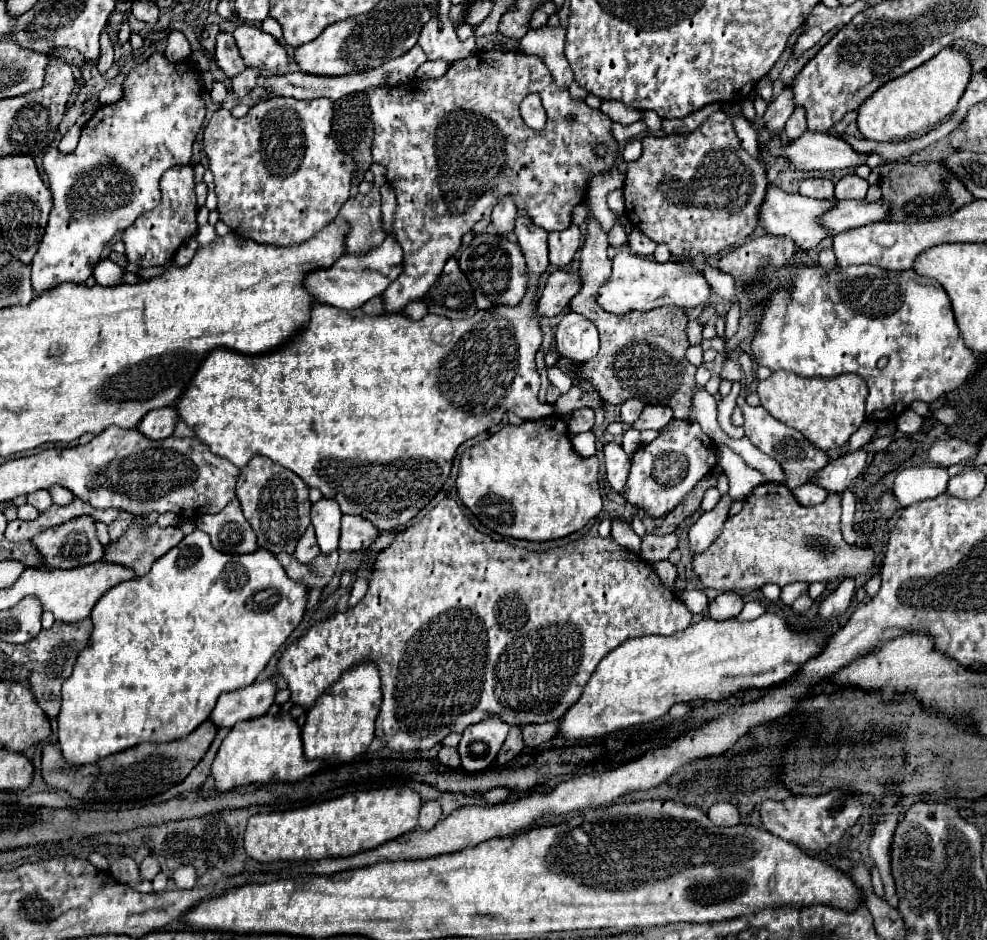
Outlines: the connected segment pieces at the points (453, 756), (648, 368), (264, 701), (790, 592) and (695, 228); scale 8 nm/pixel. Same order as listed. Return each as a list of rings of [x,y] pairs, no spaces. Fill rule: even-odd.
[[[442,747],[440,753],[438,753],[438,761],[444,763],[446,767],[456,767],[460,765],[460,757],[458,757],[458,751],[452,749],[452,747]]]
[[[590,215],[586,225],[586,241],[580,251],[582,285],[570,301],[570,309],[596,325],[600,333],[600,351],[594,361],[580,367],[580,373],[594,383],[606,403],[616,405],[638,395],[644,405],[666,405],[674,411],[676,419],[688,419],[696,389],[696,367],[684,357],[690,347],[684,333],[688,323],[686,313],[684,309],[674,309],[672,305],[654,311],[628,311],[622,315],[604,311],[596,301],[596,293],[610,277],[610,259],[606,251],[606,233]]]
[[[270,679],[262,683],[252,683],[246,689],[238,689],[234,693],[224,693],[222,697],[218,697],[210,721],[218,727],[232,729],[238,721],[262,717],[272,705],[274,693],[276,687]]]
[[[790,583],[790,585],[786,585],[786,587],[782,587],[782,601],[786,603],[786,605],[792,605],[800,595],[804,595],[806,591],[808,591],[808,583]]]
[[[720,111],[720,113],[710,115],[706,125],[702,125],[702,129],[696,129],[694,133],[688,133],[688,135],[666,135],[666,137],[654,137],[654,135],[644,137],[642,139],[642,157],[638,161],[626,165],[626,181],[624,181],[622,189],[624,189],[624,197],[626,197],[626,217],[628,217],[628,221],[636,229],[640,229],[644,235],[648,235],[652,241],[666,243],[674,259],[692,259],[698,253],[702,253],[704,257],[716,255],[716,253],[724,251],[726,247],[732,247],[732,245],[740,243],[744,237],[748,237],[756,229],[756,225],[758,225],[756,223],[756,211],[758,211],[758,205],[762,203],[766,185],[768,185],[766,169],[742,149],[740,139],[738,139],[738,135],[734,131],[734,125],[732,125],[730,117],[724,115],[724,111]]]

